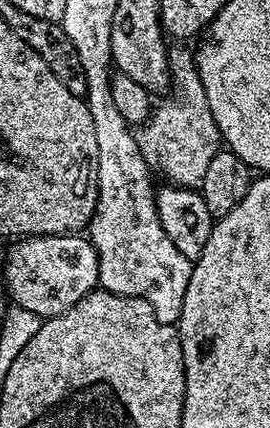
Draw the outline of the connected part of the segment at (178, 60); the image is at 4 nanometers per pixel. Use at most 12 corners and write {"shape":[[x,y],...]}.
{"shape":[[195,37],[168,42],[173,79],[149,119],[161,165],[200,188],[220,129],[197,66]]}

